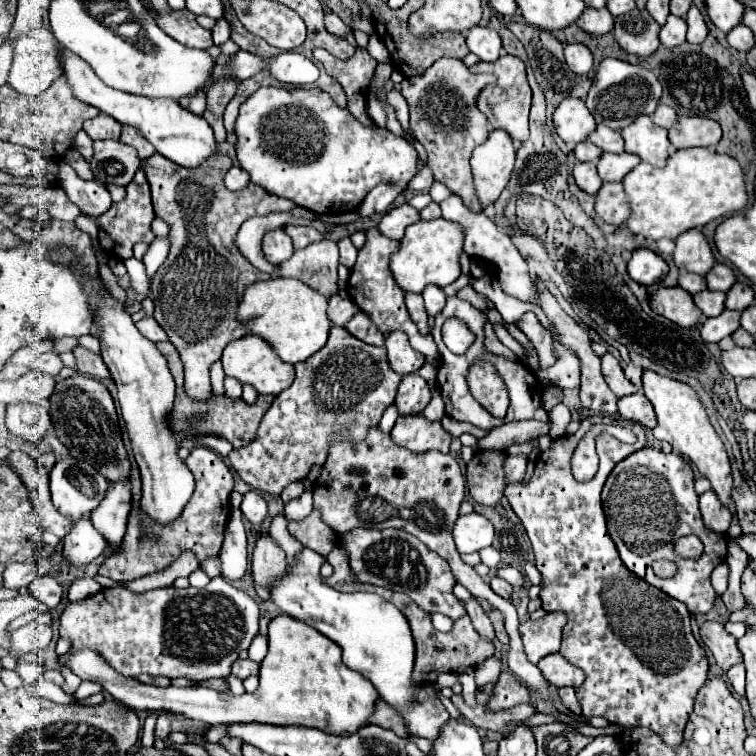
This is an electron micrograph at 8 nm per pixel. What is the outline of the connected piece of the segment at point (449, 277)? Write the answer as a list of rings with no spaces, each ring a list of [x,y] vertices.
[[[443,218],[429,220],[429,222],[415,222],[407,226],[399,250],[391,256],[389,268],[403,292],[421,294],[429,284],[437,288],[445,288],[459,278],[461,250],[463,250],[463,228],[459,228],[459,224],[447,222]]]

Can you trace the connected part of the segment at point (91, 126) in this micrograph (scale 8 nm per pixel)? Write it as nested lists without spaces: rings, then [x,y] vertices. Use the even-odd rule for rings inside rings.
[[[97,114],[95,118],[87,120],[83,124],[83,130],[93,138],[93,140],[119,140],[121,136],[121,124],[115,122],[115,118],[107,116],[107,114]]]

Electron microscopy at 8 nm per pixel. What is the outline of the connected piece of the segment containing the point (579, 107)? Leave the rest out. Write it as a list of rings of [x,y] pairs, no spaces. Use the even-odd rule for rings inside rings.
[[[567,98],[567,102],[561,102],[553,114],[555,132],[561,136],[567,144],[579,144],[587,140],[589,132],[595,128],[595,118],[587,110],[585,102],[579,98]]]

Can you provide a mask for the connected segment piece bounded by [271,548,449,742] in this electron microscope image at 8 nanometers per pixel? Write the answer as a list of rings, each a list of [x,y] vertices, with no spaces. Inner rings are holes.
[[[303,548],[303,554],[299,554],[299,566],[291,566],[271,588],[273,602],[285,614],[305,620],[309,626],[337,642],[343,650],[343,664],[365,676],[377,688],[379,696],[405,720],[409,734],[435,742],[443,724],[449,720],[449,712],[441,704],[433,686],[413,682],[415,646],[407,620],[391,602],[377,594],[343,594],[323,584],[319,574],[323,562],[325,558],[321,554]]]

